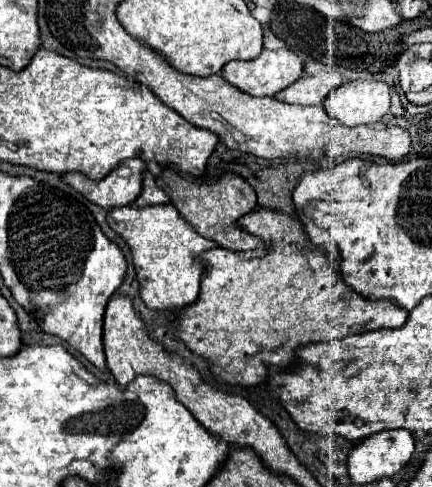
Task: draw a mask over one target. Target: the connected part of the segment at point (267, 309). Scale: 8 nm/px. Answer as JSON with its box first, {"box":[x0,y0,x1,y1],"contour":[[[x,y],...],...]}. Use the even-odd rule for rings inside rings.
{"box":[178,210,408,386],"contour":[[[252,210],[240,218],[238,226],[264,240],[264,248],[250,252],[232,252],[224,248],[212,248],[200,256],[204,264],[202,292],[198,302],[186,306],[178,318],[178,338],[196,354],[204,356],[212,364],[212,374],[226,384],[258,386],[268,378],[270,364],[278,370],[292,368],[296,364],[296,348],[314,342],[340,340],[346,336],[362,334],[378,328],[400,328],[406,322],[408,312],[392,300],[368,300],[342,282],[328,252],[308,244],[304,228],[296,216],[276,210]]]}

